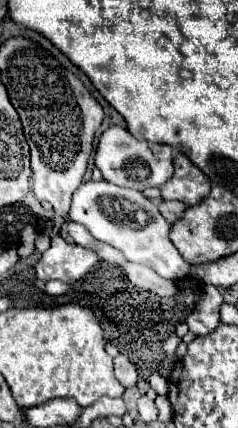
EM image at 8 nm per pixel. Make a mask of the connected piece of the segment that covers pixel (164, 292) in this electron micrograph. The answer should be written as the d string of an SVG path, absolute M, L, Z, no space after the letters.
M126 263L124 265L124 271L126 271L126 277L132 285L140 287L140 289L146 289L146 291L152 291L160 297L174 297L178 293L178 287L168 281L168 279L162 279L160 275L156 275L150 267L146 265L136 265L136 263Z

